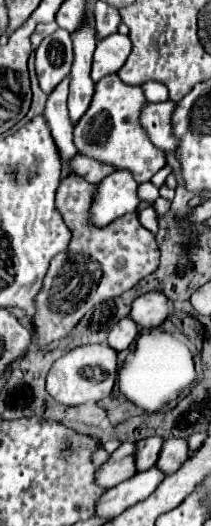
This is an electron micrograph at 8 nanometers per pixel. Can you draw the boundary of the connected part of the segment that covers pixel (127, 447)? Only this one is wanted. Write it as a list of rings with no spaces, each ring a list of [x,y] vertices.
[[[122,443],[114,453],[110,453],[108,461],[100,467],[96,467],[96,483],[100,487],[114,487],[126,479],[130,479],[136,473],[134,469],[134,445]]]

